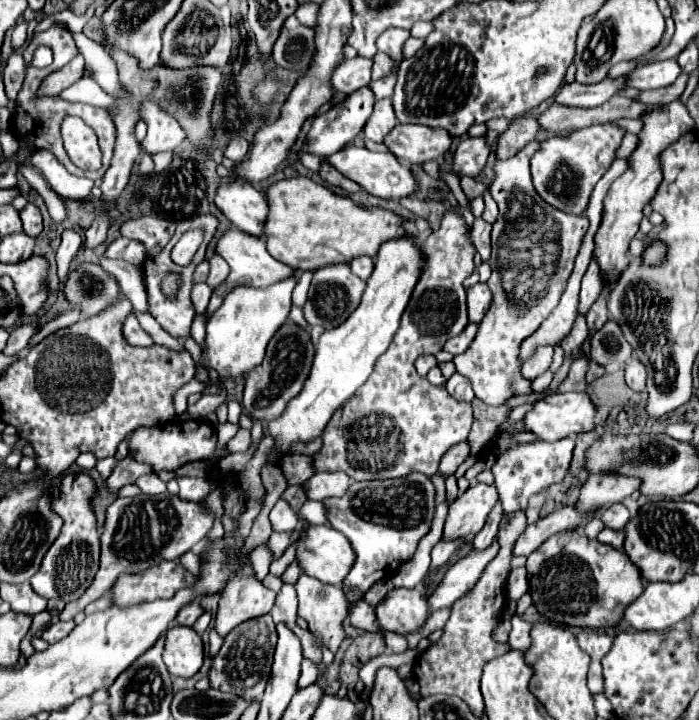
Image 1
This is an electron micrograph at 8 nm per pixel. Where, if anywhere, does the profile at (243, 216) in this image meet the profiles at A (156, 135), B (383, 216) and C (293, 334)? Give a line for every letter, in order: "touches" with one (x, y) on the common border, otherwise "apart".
A: apart
B: touches (267, 211)
C: apart

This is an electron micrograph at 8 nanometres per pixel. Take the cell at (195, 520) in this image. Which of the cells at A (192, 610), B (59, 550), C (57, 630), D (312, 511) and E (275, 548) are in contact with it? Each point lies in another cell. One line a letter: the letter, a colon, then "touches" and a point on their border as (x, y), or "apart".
A: apart
B: touches (95, 573)
C: touches (64, 620)
D: apart
E: apart

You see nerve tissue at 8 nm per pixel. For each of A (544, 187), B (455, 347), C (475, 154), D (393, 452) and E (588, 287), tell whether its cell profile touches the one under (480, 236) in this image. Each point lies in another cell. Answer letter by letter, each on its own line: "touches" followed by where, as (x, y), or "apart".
A: apart
B: apart
C: apart
D: touches (473, 244)
E: apart

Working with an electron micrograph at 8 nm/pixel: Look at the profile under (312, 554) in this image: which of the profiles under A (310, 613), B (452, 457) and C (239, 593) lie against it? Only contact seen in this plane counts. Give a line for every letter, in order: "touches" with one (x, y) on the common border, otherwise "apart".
A: touches (321, 580)
B: apart
C: apart

